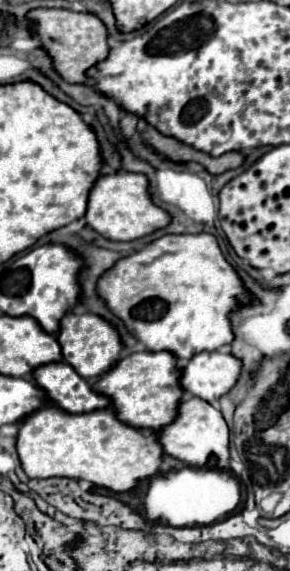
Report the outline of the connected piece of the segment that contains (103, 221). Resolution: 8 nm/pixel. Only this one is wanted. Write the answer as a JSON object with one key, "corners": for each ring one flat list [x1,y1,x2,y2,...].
{"corners":[[120,170,116,174,100,176,96,180,88,198,86,220,88,220,88,226,92,226,104,238,128,242,166,228,172,222,172,216,152,202,152,196,148,190,148,178,144,174]]}

